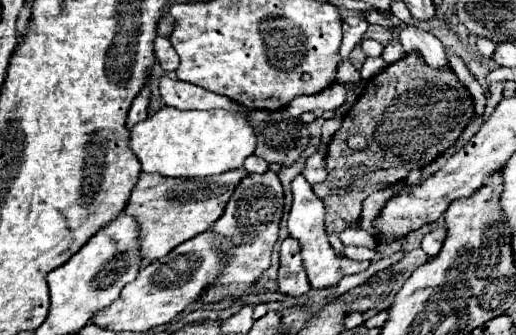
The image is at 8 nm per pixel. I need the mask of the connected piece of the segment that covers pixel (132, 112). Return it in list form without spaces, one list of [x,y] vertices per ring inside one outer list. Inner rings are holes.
[[[147,80],[147,84],[145,84],[145,86],[141,88],[141,92],[135,96],[135,100],[133,100],[133,104],[131,104],[129,112],[127,112],[127,128],[129,128],[129,130],[131,130],[137,122],[141,122],[141,120],[147,118],[149,96],[151,96],[151,92],[149,92],[149,80]]]

